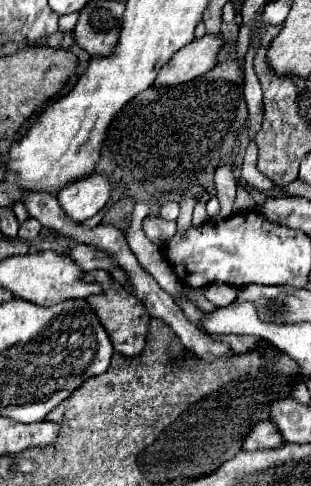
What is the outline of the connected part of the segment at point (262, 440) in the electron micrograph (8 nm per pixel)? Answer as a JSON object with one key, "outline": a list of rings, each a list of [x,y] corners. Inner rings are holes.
{"outline":[[[262,421],[244,439],[244,451],[274,449],[274,447],[280,447],[280,445],[284,445],[284,441],[282,441],[282,435],[278,433],[278,429],[276,429],[276,425],[272,421]]]}

